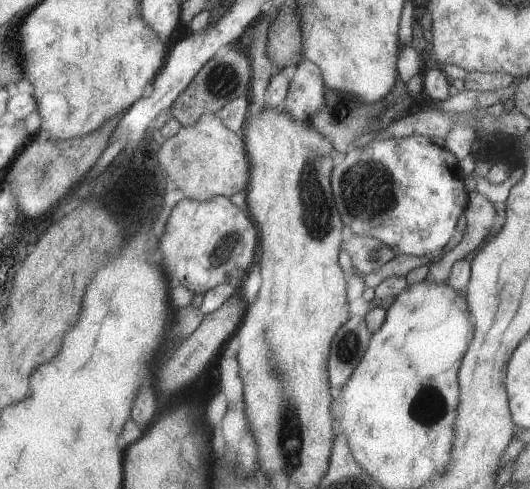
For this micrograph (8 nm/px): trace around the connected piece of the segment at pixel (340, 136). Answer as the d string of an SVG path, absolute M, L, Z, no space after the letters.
M398 76L392 90L379 101L368 104L356 97L352 106L352 96L352 93L343 93L340 89L325 87L325 106L316 111L311 118L320 134L332 141L337 156L342 156L345 150L352 148L357 138L386 128L404 110L408 110L415 99L411 97L406 83Z

